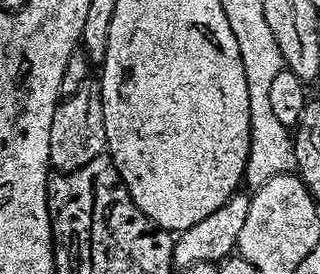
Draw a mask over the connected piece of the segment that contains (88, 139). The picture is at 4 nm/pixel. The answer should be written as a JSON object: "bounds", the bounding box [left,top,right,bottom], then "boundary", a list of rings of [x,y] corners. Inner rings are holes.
{"bounds":[49,79,106,173],"boundary":[[[89,79],[74,91],[74,95],[63,98],[54,111],[54,119],[50,119],[50,159],[49,166],[56,173],[73,173],[78,167],[86,167],[90,159],[105,156],[106,119],[100,98],[100,82]]]}

